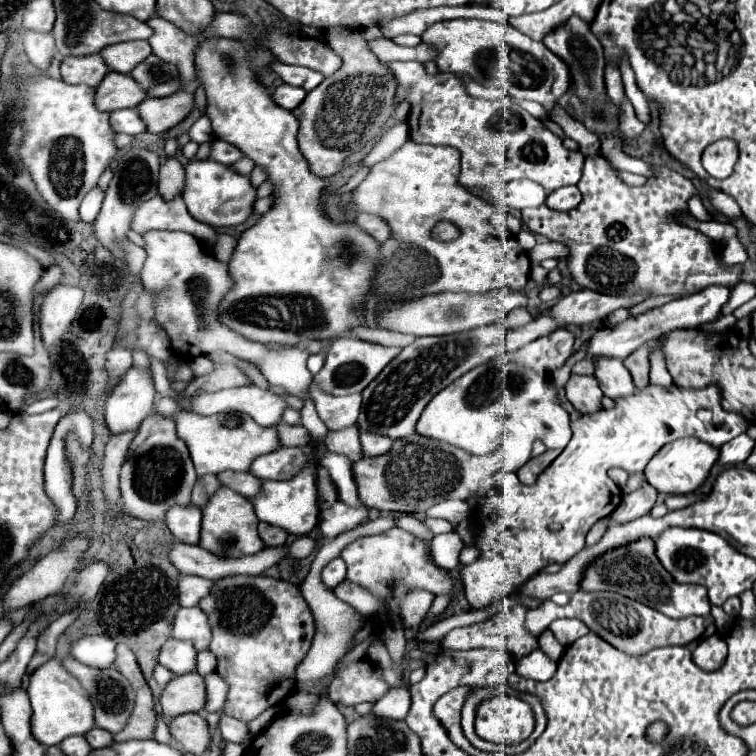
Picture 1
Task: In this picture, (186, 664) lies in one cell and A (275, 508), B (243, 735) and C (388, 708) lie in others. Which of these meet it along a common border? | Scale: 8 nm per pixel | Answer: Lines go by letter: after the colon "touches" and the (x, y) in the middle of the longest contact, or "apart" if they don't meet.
A: apart
B: apart
C: apart

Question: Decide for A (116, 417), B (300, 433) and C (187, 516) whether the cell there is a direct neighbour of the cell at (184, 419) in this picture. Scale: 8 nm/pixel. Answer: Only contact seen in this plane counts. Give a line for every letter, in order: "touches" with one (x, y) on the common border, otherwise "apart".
A: touches (154, 403)
B: touches (278, 436)
C: apart

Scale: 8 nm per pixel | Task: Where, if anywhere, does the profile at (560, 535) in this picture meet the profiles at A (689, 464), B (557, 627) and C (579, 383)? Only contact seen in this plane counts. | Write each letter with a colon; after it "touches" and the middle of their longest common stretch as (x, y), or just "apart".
A: touches (678, 439)
B: apart
C: touches (590, 413)

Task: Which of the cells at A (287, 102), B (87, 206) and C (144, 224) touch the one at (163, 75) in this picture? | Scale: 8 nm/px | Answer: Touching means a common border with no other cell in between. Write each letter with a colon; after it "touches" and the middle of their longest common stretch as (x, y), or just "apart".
A: apart
B: apart
C: apart

